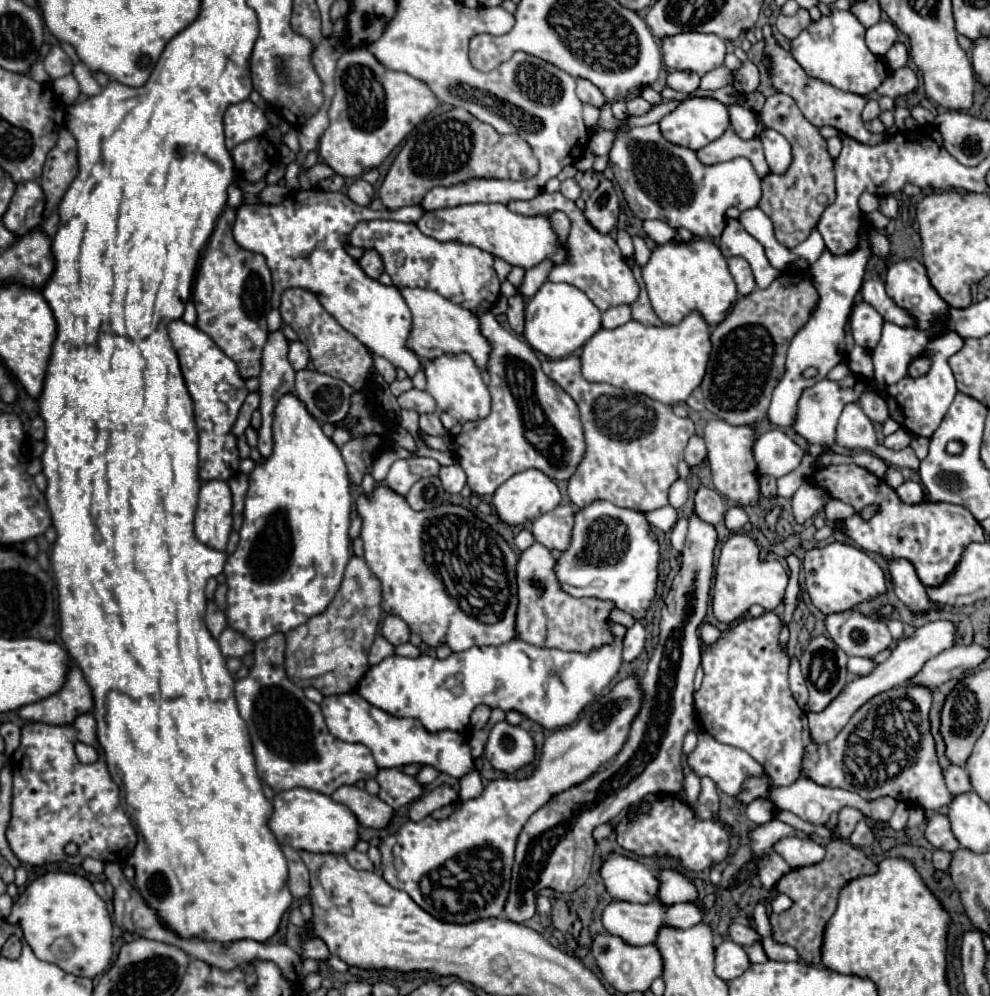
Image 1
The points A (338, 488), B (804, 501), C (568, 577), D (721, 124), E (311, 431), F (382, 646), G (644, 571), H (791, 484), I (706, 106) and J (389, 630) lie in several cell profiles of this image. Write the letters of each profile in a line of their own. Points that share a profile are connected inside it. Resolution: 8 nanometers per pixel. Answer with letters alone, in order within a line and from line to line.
A E
B
C G
D I
F
H
J

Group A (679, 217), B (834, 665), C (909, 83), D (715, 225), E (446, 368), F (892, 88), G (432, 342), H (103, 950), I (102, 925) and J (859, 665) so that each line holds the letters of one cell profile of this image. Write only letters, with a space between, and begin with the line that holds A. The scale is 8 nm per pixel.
A D
B
C F
E
G
H I
J

